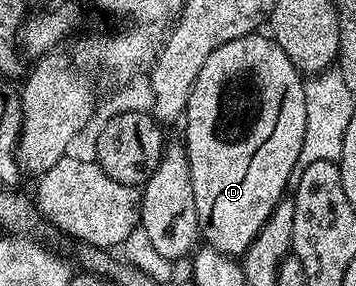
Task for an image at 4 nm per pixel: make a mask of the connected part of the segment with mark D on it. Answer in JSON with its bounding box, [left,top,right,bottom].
[185,32,305,259]

